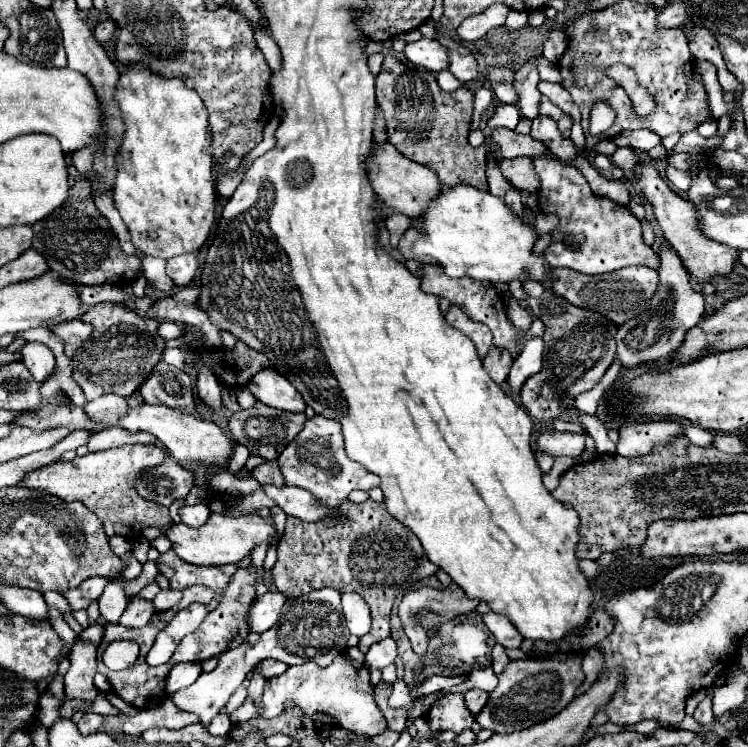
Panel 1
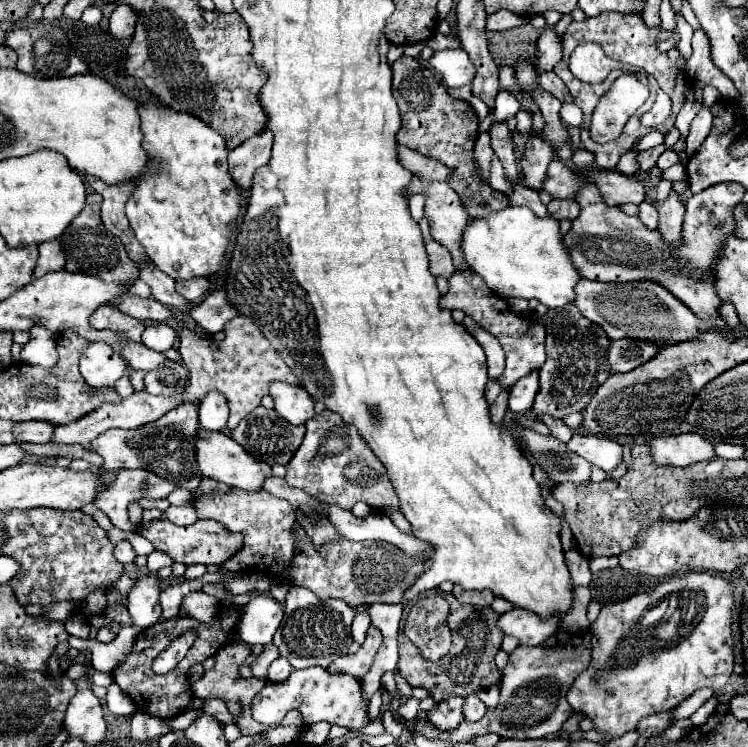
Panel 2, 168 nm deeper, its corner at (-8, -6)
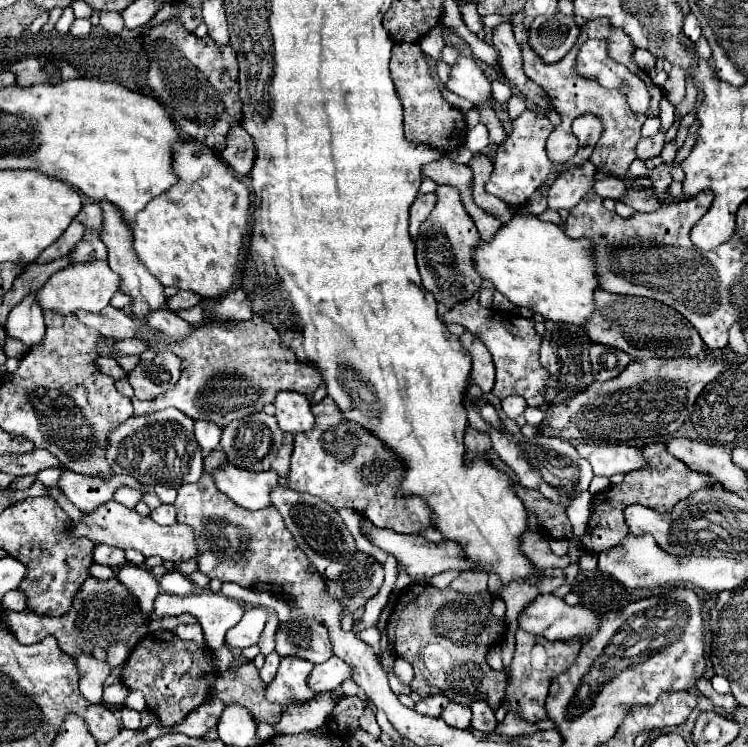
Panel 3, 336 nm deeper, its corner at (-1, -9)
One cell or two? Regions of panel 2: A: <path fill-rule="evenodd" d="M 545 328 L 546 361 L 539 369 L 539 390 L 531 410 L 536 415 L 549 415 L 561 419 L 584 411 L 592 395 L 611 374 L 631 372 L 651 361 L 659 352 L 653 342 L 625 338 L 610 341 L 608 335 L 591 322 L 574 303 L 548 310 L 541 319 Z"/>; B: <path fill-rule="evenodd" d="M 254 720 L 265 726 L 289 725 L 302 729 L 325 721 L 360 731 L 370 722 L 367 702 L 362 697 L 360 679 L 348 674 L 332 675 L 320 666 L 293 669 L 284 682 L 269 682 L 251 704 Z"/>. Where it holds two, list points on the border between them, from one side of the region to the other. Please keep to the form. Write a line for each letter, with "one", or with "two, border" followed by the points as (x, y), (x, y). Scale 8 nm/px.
A: two, border (611, 341), (606, 354), (611, 373)
B: two, border (281, 724), (283, 716), (289, 710), (295, 709), (301, 714), (302, 720), (306, 725)

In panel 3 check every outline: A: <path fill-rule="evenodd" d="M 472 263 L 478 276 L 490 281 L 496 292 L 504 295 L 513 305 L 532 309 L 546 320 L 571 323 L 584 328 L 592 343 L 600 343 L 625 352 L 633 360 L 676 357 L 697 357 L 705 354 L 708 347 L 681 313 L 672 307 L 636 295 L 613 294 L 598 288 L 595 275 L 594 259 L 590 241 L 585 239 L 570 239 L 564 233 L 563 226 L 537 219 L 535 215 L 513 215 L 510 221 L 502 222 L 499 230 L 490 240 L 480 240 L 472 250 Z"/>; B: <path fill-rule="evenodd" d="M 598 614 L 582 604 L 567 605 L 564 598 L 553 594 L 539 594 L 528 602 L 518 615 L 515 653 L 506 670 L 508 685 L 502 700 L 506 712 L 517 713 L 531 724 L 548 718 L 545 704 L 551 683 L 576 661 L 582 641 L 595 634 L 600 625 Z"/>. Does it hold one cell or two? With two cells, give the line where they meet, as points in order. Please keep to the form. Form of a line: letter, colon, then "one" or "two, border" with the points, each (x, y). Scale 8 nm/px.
A: two, border (598, 288), (592, 294), (593, 309), (584, 322), (584, 327)
B: two, border (519, 628), (532, 634), (544, 636), (550, 640), (577, 637), (581, 641)

